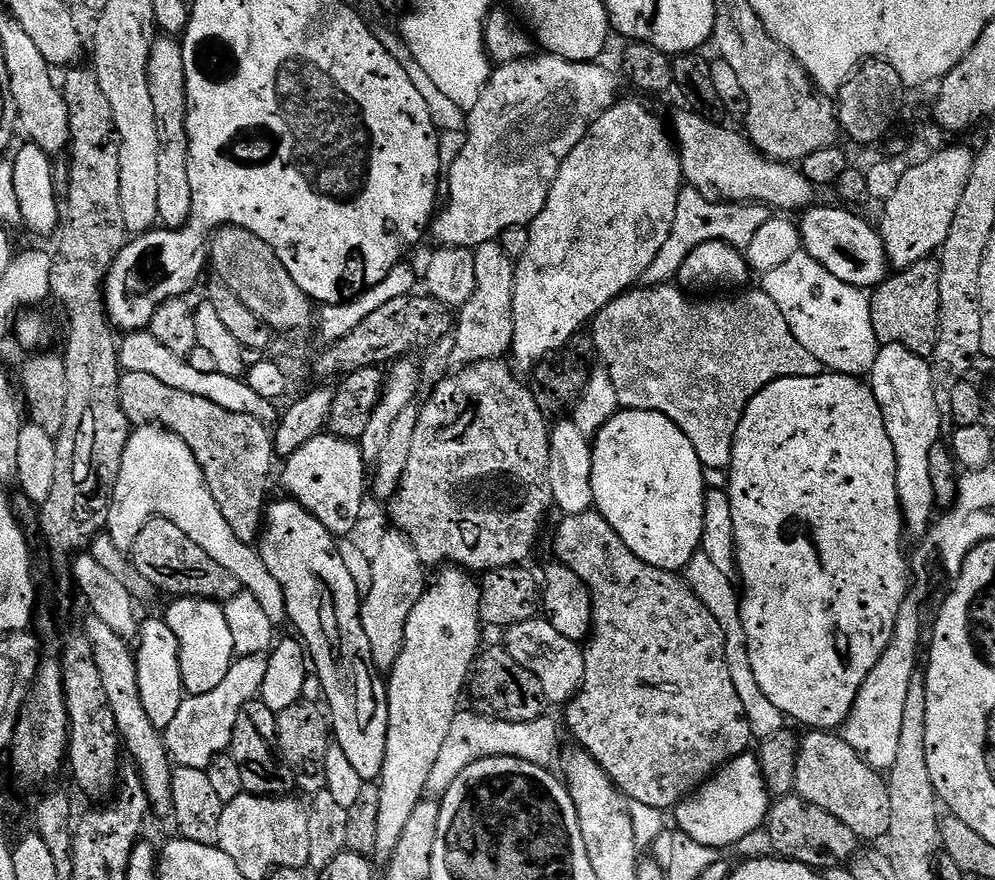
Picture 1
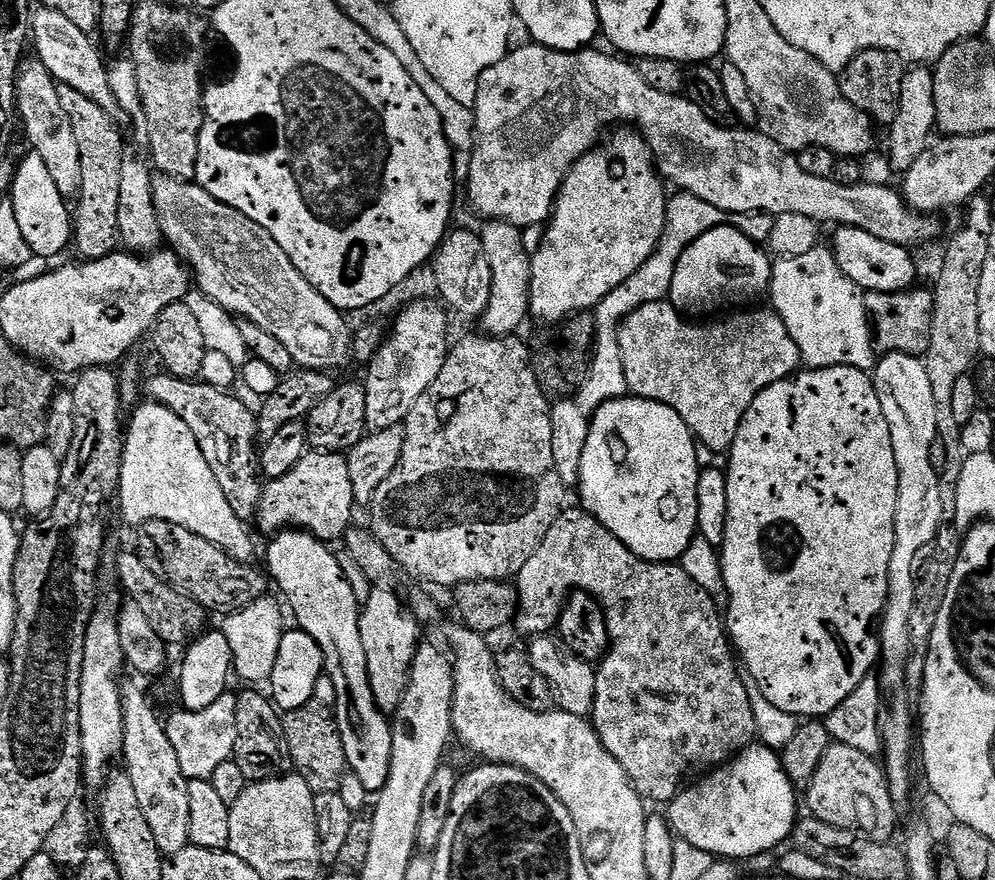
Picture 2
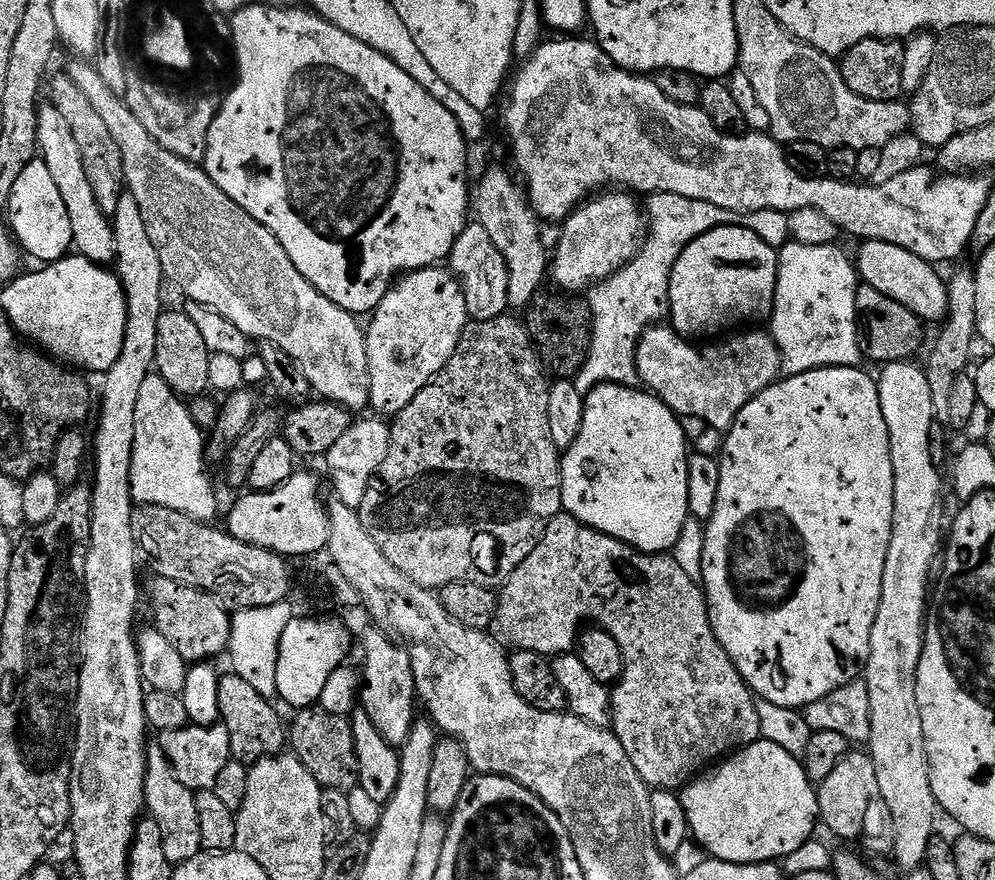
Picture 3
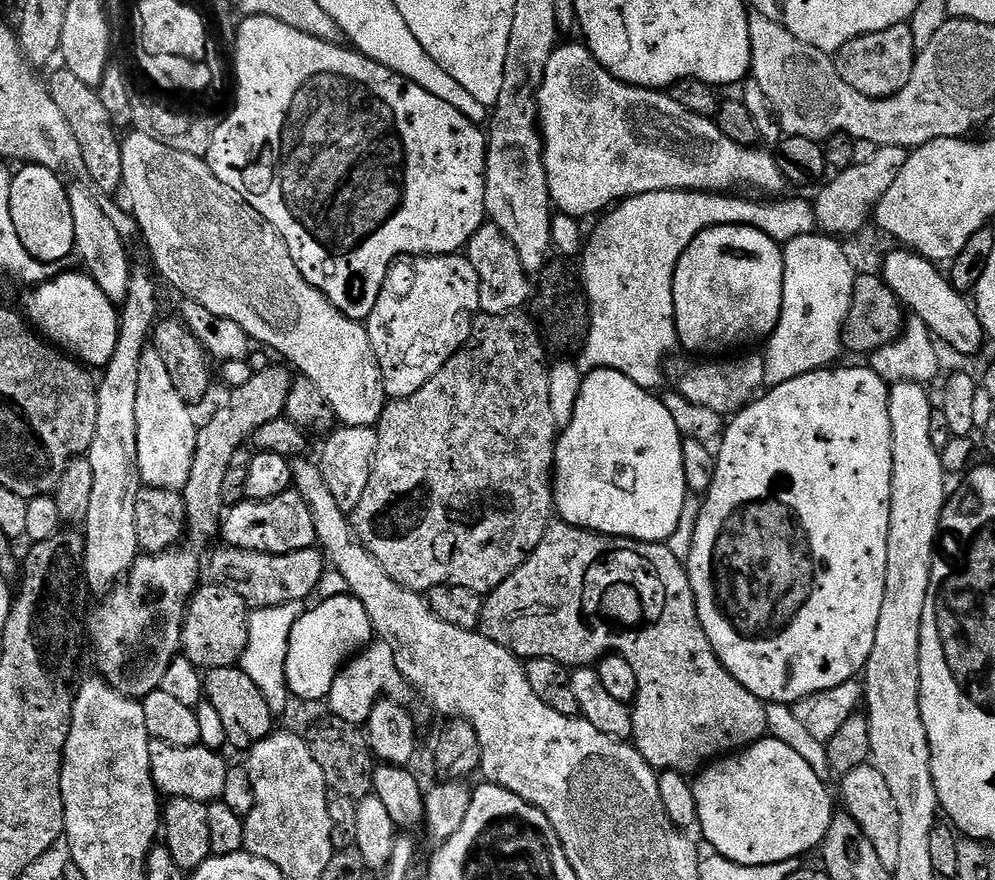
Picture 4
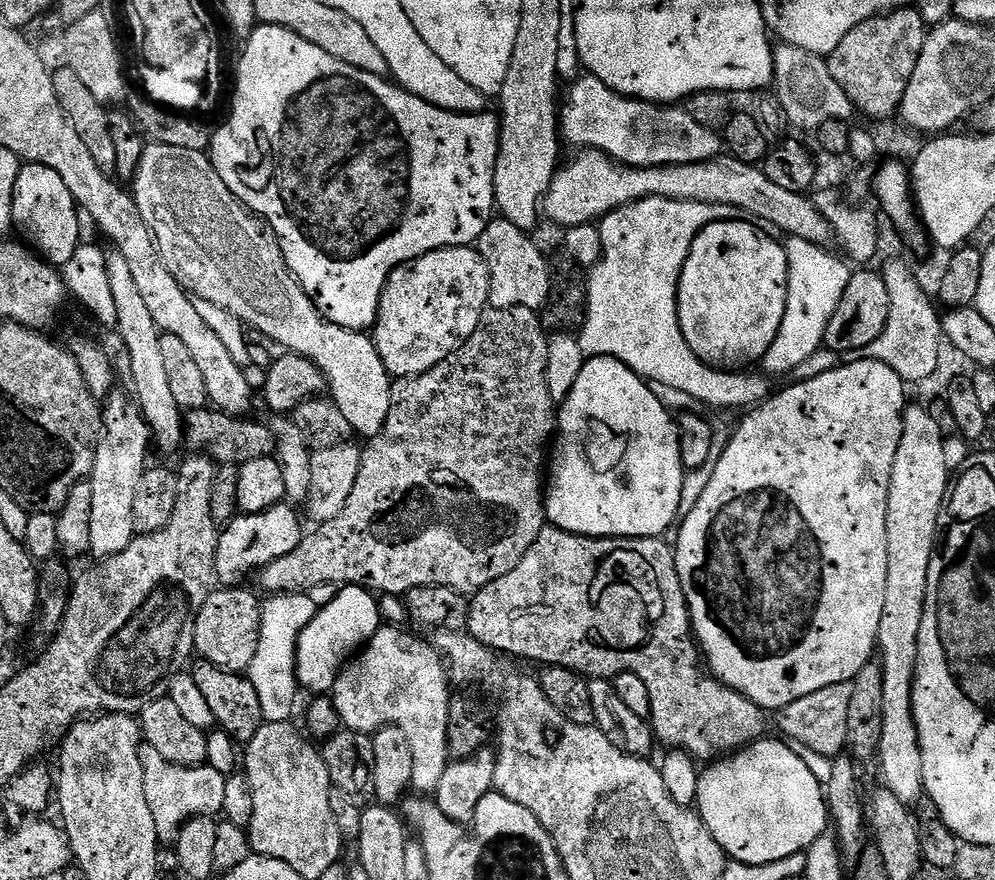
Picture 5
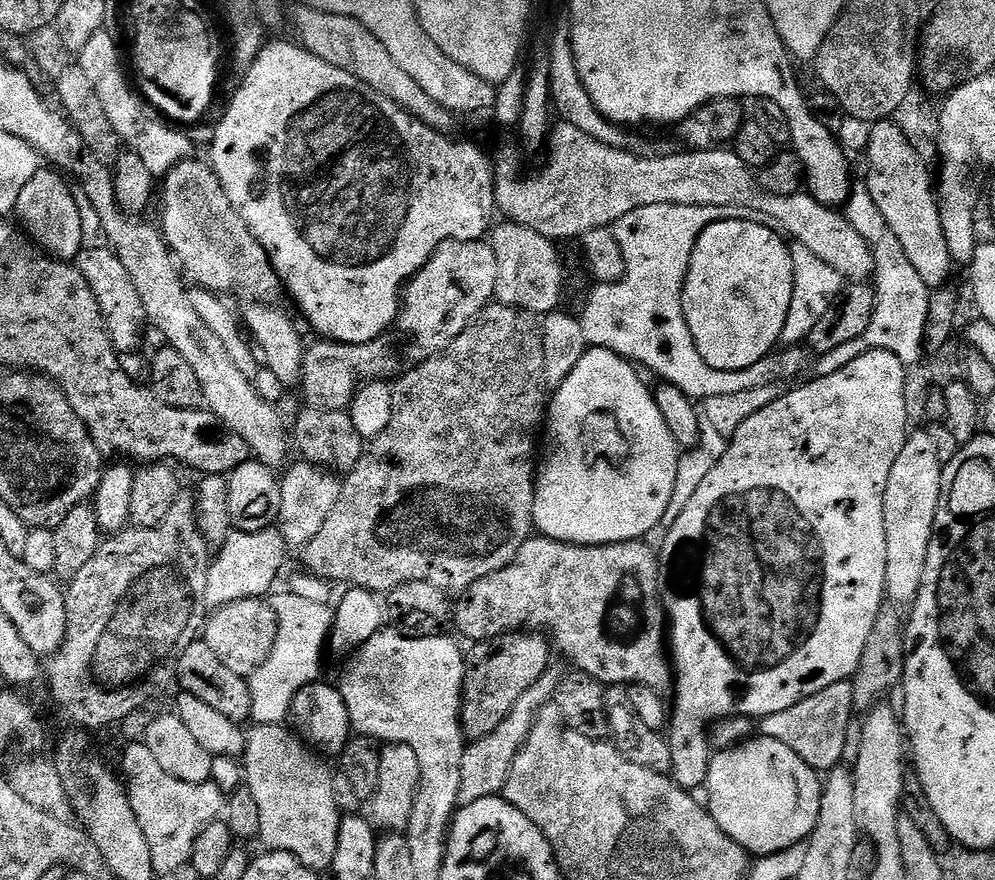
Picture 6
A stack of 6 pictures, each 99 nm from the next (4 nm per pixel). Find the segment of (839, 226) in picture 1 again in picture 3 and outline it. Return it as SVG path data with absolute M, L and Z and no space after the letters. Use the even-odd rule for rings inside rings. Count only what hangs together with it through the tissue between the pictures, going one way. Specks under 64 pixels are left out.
M863 241L859 245L860 257L854 263L858 276L878 294L886 294L886 298L894 298L894 302L902 302L906 310L925 322L943 321L948 315L948 286L945 277L940 277L935 267L927 260L918 258L918 254L910 254L910 250L902 250L902 246L890 246L890 242Z

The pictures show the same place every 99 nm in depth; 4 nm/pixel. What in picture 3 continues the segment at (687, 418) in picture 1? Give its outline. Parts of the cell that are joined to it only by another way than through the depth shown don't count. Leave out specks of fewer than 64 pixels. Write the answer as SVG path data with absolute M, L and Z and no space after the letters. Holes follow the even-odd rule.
M653 326L648 328L640 340L636 341L636 365L640 375L641 385L651 390L663 404L681 418L689 416L692 420L701 420L712 428L717 428L720 434L727 433L732 427L734 418L742 414L742 410L762 390L781 379L782 358L776 345L776 340L767 331L744 332L741 336L729 335L727 338L717 339L715 342L699 343L682 337L671 326Z

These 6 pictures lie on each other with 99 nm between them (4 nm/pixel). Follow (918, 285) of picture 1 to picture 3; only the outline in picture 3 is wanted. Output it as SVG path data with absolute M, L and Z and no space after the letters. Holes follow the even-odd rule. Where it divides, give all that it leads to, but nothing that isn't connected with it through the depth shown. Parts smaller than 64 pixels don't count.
M861 283L856 289L856 319L858 321L858 339L860 351L876 363L876 366L908 362L924 344L925 321L920 320L902 302L878 294L868 284Z

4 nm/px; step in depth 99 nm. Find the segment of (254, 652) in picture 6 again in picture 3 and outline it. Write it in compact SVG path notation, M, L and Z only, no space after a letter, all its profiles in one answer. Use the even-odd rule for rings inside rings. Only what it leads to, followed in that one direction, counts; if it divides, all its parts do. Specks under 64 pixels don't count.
M153 575L151 581L146 584L146 594L152 597L152 610L154 612L153 625L157 630L169 639L178 654L189 664L205 663L214 660L214 657L224 654L232 637L232 616L224 608L219 600L213 598L208 592L200 591L196 587L187 587L184 584L175 583L173 579L162 578Z

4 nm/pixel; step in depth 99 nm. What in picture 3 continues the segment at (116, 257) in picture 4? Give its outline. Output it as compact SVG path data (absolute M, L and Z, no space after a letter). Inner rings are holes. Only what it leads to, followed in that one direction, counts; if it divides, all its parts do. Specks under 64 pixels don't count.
M50 102L45 103L39 111L38 156L46 162L54 183L62 193L62 202L66 202L66 214L70 214L73 249L94 264L115 265L116 247L112 221L109 213L104 212L102 206L98 206L98 198L94 198L94 189L90 186L90 178L86 178L86 165L82 162L82 154L78 151L78 142L70 125Z

